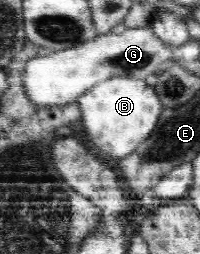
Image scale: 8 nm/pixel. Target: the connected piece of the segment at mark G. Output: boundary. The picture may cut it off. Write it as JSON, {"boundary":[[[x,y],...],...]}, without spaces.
{"boundary":[[[149,28],[124,29],[121,33],[108,33],[88,42],[69,47],[69,50],[37,56],[27,60],[23,84],[30,102],[36,108],[53,108],[71,104],[98,84],[115,77],[132,77],[145,81],[157,68],[171,60],[176,48],[167,49]]]}

